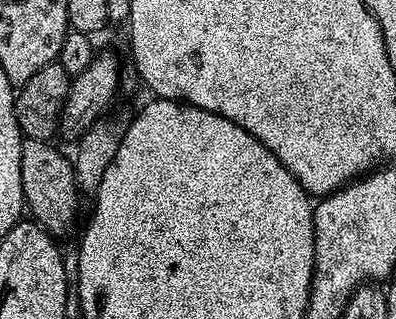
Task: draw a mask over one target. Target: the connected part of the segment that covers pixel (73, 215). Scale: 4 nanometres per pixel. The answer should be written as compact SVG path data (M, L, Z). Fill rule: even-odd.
M25 138L20 151L20 183L25 208L29 216L51 235L66 233L78 217L80 190L74 178L74 167L69 156L65 157L50 141Z

